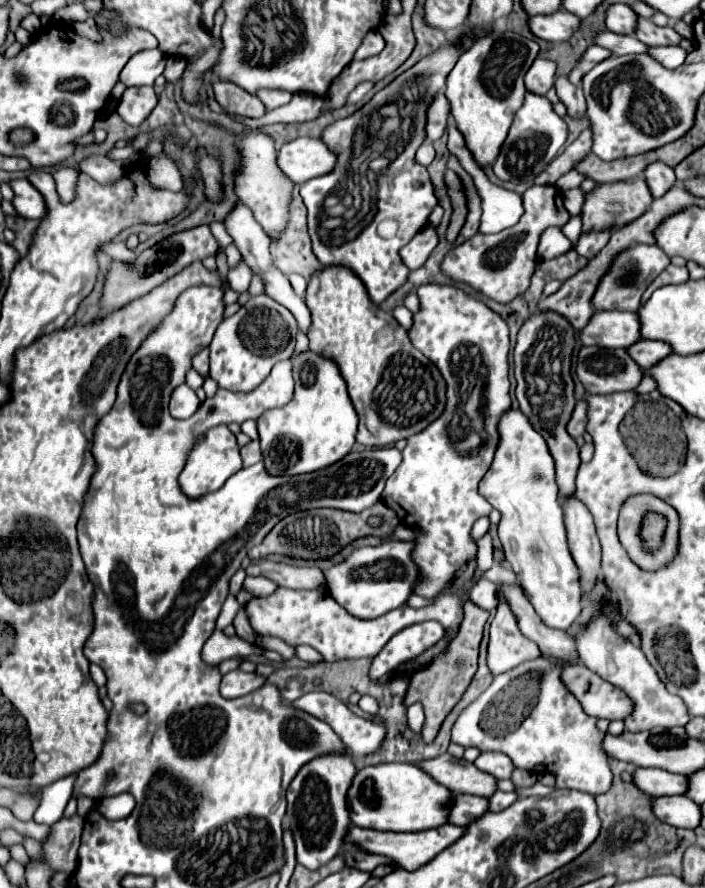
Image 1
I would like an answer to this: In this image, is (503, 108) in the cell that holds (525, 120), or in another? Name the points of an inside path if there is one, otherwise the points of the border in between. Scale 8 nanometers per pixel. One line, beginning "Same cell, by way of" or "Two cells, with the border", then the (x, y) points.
Two cells, with the border (493, 165), (500, 155), (502, 146), (508, 137), (509, 129), (512, 127), (515, 115), (524, 103), (525, 93), (527, 92)

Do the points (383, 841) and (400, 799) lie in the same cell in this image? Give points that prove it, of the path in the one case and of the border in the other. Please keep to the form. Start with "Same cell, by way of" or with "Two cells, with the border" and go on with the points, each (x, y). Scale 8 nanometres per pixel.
Two cells, with the border (351, 825), (372, 830), (406, 833), (420, 832), (420, 830), (431, 830), (432, 828), (439, 828), (440, 826), (443, 826), (447, 823)

